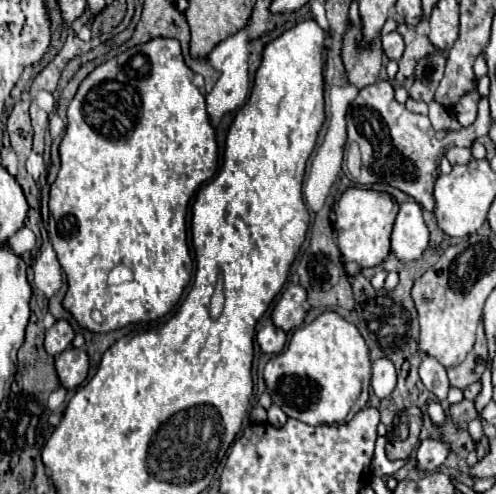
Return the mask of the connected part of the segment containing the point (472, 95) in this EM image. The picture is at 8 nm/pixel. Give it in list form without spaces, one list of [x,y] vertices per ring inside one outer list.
[[[470,91],[468,95],[464,95],[456,105],[454,105],[454,115],[456,119],[460,121],[462,127],[470,127],[474,121],[476,121],[476,115],[478,115],[478,91]]]

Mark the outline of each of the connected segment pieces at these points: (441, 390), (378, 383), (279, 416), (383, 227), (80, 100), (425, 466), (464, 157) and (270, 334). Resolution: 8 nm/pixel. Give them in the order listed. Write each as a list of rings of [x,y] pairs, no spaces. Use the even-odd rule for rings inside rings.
[[[424,357],[422,359],[420,379],[440,401],[446,399],[450,383],[448,383],[448,377],[446,377],[446,369],[434,357]]]
[[[378,359],[372,363],[372,389],[376,397],[388,397],[396,387],[396,369],[390,359]]]
[[[272,405],[272,407],[268,409],[268,423],[270,423],[270,425],[280,427],[280,425],[284,425],[286,419],[288,419],[288,417],[284,415],[284,411],[282,411],[278,405]]]
[[[350,187],[342,193],[336,205],[338,249],[344,261],[354,261],[360,267],[376,267],[390,253],[390,231],[398,213],[398,203],[388,195],[372,189]]]
[[[154,37],[152,41],[148,41],[144,45],[136,45],[128,51],[120,53],[118,57],[102,63],[100,67],[96,67],[80,83],[74,99],[68,105],[68,125],[66,125],[66,133],[64,133],[62,143],[60,143],[60,171],[58,171],[56,181],[50,187],[48,239],[50,239],[52,247],[56,249],[58,261],[62,265],[64,273],[66,273],[66,279],[68,279],[68,291],[66,291],[66,297],[64,297],[62,303],[84,329],[90,329],[90,331],[96,331],[96,333],[106,333],[106,331],[122,329],[130,323],[138,323],[138,321],[148,323],[148,321],[160,319],[176,305],[184,287],[190,281],[192,257],[190,257],[190,249],[186,239],[186,207],[188,207],[188,201],[192,199],[192,195],[196,193],[196,189],[204,181],[208,181],[218,169],[216,131],[210,125],[204,95],[198,91],[198,87],[192,83],[192,79],[194,79],[194,71],[184,63],[180,43],[176,39]],[[94,309],[102,313],[102,323],[92,319]]]
[[[424,439],[416,451],[416,469],[434,471],[438,469],[448,455],[448,445],[442,439]]]
[[[452,147],[448,153],[446,153],[448,161],[452,165],[466,165],[468,161],[472,161],[472,153],[470,149],[460,149],[460,147]]]
[[[272,321],[264,323],[258,333],[256,333],[256,341],[260,345],[260,349],[264,353],[270,353],[270,355],[276,355],[284,349],[284,343],[286,343],[286,333],[282,329],[276,329],[272,325]]]

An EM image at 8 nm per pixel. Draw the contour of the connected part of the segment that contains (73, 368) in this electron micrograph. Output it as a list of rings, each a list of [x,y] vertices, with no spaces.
[[[68,347],[56,357],[56,371],[66,389],[76,389],[88,375],[88,355],[82,349]]]

